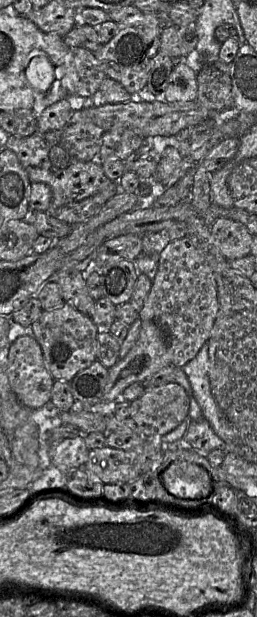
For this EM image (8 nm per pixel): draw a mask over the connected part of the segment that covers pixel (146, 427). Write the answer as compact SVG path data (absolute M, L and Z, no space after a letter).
M176 382L147 387L141 397L130 402L130 417L138 431L147 438L159 438L174 430L188 417L190 400L185 389Z

